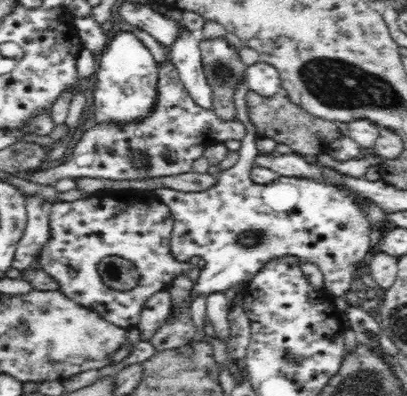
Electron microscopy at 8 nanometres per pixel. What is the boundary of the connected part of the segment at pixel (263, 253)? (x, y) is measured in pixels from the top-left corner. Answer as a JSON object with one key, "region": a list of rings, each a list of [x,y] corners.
{"region":[[[240,81],[236,84],[236,92],[234,92],[234,107],[236,107],[236,119],[240,121],[245,129],[246,134],[240,140],[241,147],[239,151],[239,158],[231,168],[226,170],[221,170],[218,172],[218,179],[216,184],[213,184],[210,188],[203,190],[202,192],[178,192],[177,190],[170,190],[169,188],[160,188],[155,190],[153,193],[168,207],[171,216],[174,216],[174,230],[171,236],[171,254],[178,261],[188,261],[193,258],[202,259],[206,263],[202,269],[197,269],[200,272],[200,277],[196,280],[196,284],[194,284],[192,288],[192,300],[204,295],[208,297],[213,293],[225,293],[230,288],[238,287],[238,292],[244,292],[244,287],[241,286],[243,283],[250,283],[252,278],[264,268],[264,266],[271,261],[274,261],[276,258],[283,257],[295,257],[300,259],[300,263],[310,263],[315,264],[324,275],[324,287],[323,289],[330,295],[334,297],[342,297],[346,294],[346,292],[351,290],[351,282],[353,277],[356,276],[358,267],[360,264],[363,264],[364,258],[366,258],[366,254],[370,252],[372,248],[372,244],[370,244],[370,234],[376,228],[372,224],[370,224],[370,220],[368,220],[367,208],[364,207],[364,203],[360,203],[356,201],[357,194],[350,191],[350,189],[346,187],[342,187],[342,185],[332,185],[328,181],[324,180],[316,180],[312,178],[304,178],[304,177],[278,177],[274,182],[269,182],[265,185],[258,185],[256,182],[251,180],[251,168],[253,167],[254,158],[259,153],[259,150],[256,148],[256,138],[257,131],[255,130],[255,126],[252,124],[248,111],[247,104],[245,100],[245,96],[249,90],[248,84],[246,81]]]}

